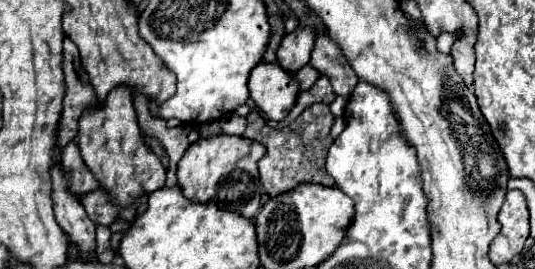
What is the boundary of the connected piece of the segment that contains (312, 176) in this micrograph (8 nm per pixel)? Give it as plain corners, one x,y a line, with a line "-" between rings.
312,104
308,106
288,128
286,132
280,130
270,130
258,114
250,112
246,116
246,130
244,130
244,138
256,140
260,144
266,146
266,156
260,160
258,168
260,168
260,182
264,186
264,190
270,196
282,194
286,190
292,190
294,186
298,186
300,182
316,182
316,184
324,184
324,186
334,186
334,180
326,174
324,168
324,160
328,154
328,146
332,144
330,138
330,126
334,124
334,114
330,112
328,104

